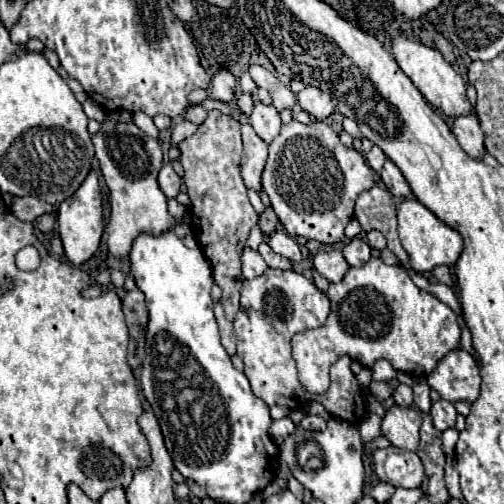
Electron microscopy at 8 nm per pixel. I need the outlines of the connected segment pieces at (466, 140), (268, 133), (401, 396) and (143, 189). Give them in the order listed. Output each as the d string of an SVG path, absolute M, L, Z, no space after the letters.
M472 114L468 116L460 116L454 120L454 126L452 126L452 132L456 136L456 140L460 142L462 150L470 156L470 158L484 158L484 132L478 124L478 118Z
M254 96L254 112L250 116L250 126L266 144L270 144L280 134L280 128L282 128L280 114L274 106L266 106Z
M400 384L396 390L394 390L394 402L398 404L398 406L412 406L412 388L410 386L406 386L406 384Z
M106 118L96 136L92 136L96 158L100 162L102 176L110 188L110 222L108 230L108 250L114 258L126 258L132 250L132 244L140 232L152 232L158 236L160 232L172 230L176 224L190 224L188 216L172 218L166 206L166 196L158 186L158 172L162 168L162 148L158 140L146 136L136 124L112 122Z

